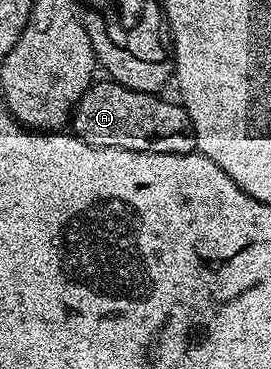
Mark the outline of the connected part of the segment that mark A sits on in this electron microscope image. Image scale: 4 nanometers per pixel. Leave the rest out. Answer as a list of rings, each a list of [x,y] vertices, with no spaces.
[[[108,78],[98,79],[79,98],[71,117],[71,132],[92,148],[122,148],[140,152],[187,154],[197,147],[191,118],[180,103],[160,100],[151,92],[136,92]]]

